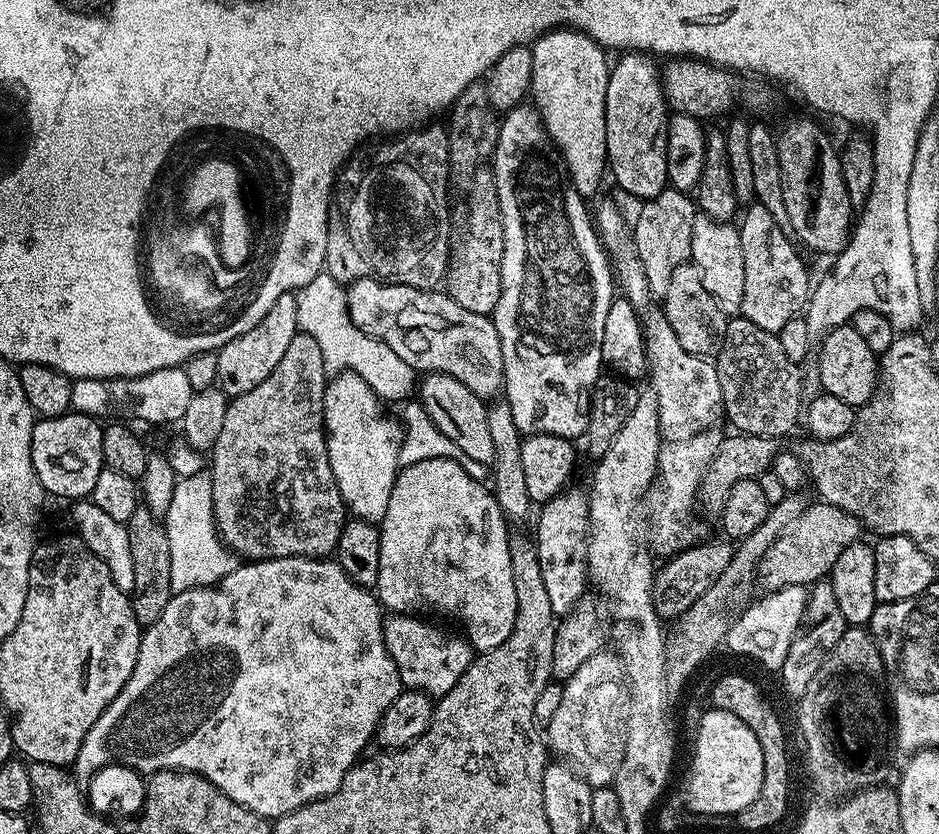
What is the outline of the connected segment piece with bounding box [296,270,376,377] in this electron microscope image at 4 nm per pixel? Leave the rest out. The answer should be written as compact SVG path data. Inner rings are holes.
M327 270L319 272L306 286L296 292L298 302L298 326L301 332L310 334L314 342L320 340L318 347L322 350L324 371L329 377L344 371L340 367L340 348L376 348L373 336L367 336L354 322L348 313L348 293L345 285L330 275Z

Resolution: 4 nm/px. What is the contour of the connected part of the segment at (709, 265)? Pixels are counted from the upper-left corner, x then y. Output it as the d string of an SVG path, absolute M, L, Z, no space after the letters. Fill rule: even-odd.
M703 214L697 215L693 222L690 263L698 270L702 286L706 286L718 310L722 310L722 314L726 317L739 317L742 290L746 286L746 265L742 262L739 227L732 222L712 220Z

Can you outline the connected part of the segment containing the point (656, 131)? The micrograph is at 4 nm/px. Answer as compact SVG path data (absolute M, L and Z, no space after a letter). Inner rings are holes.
M625 51L620 61L611 65L606 86L606 150L607 167L610 176L624 192L637 196L637 201L650 200L669 187L666 170L666 138L668 137L668 118L670 109L664 103L664 85L657 61L651 55L642 52Z

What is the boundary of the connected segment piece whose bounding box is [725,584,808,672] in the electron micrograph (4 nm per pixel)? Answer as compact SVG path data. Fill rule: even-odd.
M799 584L782 587L761 597L749 604L747 610L734 621L728 631L725 645L730 652L739 650L750 654L750 636L752 636L753 661L757 665L762 664L772 672L778 672L789 654L790 642L801 627L808 591L805 585Z

